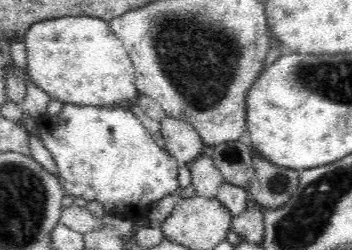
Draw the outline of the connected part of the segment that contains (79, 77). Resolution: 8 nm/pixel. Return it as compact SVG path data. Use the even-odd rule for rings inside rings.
M66 16L31 25L24 37L28 74L52 100L64 104L107 108L126 107L125 103L139 94L135 84L135 69L127 50L112 31L109 21L100 17Z

